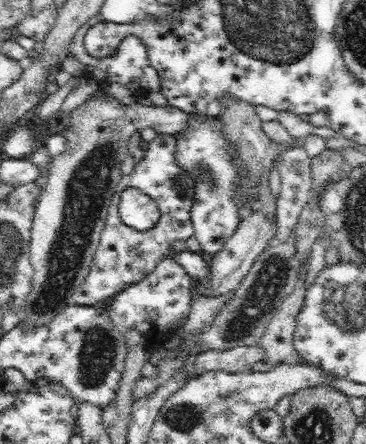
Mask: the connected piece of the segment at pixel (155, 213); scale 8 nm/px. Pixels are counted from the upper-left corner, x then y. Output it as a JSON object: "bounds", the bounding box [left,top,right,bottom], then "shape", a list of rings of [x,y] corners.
{"bounds":[118,187,161,230],"shape":[[[133,187],[122,192],[118,208],[124,226],[136,230],[150,230],[161,216],[156,201]]]}

